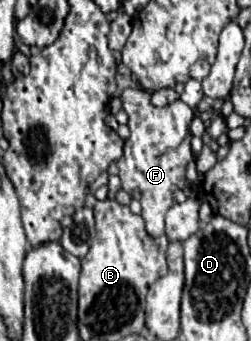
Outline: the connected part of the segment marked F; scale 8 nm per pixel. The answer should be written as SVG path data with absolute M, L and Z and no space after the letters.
M127 88L121 94L123 110L129 114L129 138L125 140L125 152L119 158L119 178L123 184L123 190L131 198L139 198L143 208L143 220L145 230L153 238L161 236L165 230L165 214L173 206L173 192L187 188L185 168L193 160L191 152L191 132L189 124L193 120L193 110L181 102L175 100L173 104L167 104L163 108L157 108L149 102L151 94L141 88Z

